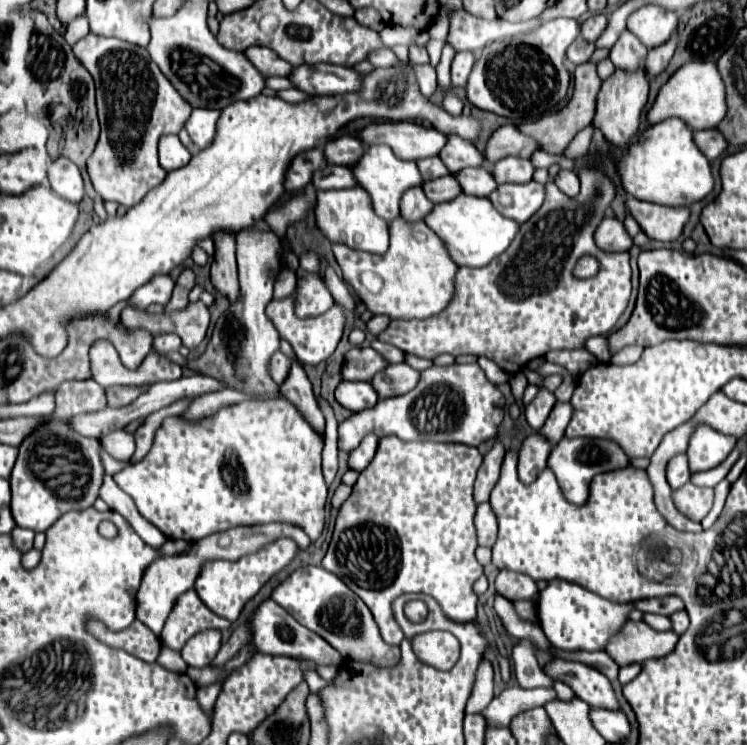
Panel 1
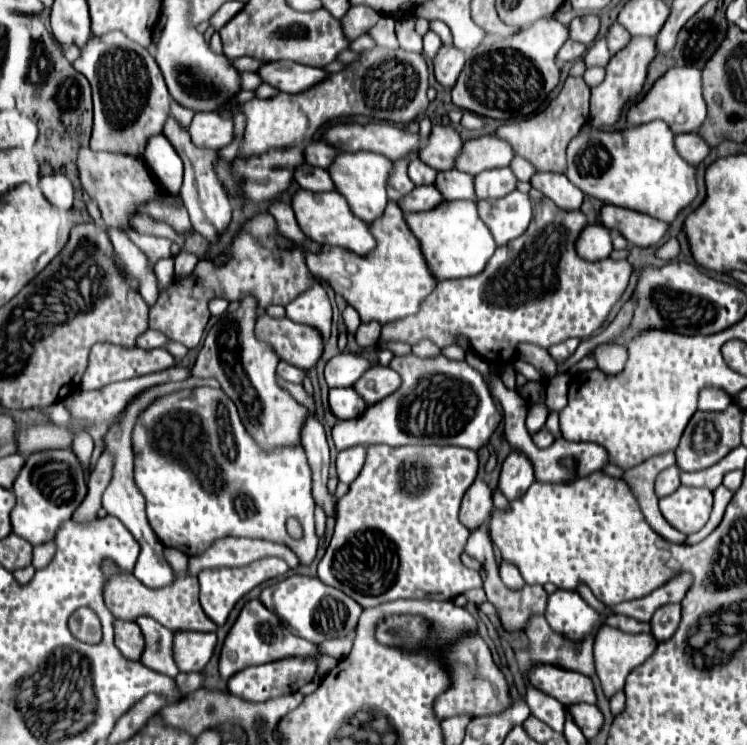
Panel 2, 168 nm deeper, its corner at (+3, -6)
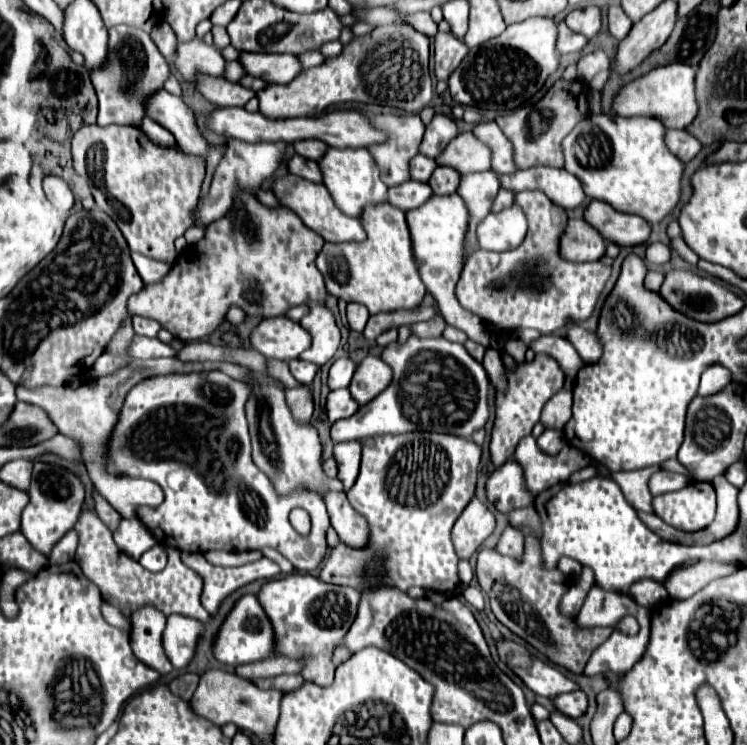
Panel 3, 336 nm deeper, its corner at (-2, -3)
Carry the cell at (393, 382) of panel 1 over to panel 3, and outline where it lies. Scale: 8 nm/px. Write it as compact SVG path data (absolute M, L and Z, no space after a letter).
M365 357L359 369L355 371L349 391L359 405L365 405L371 399L375 399L381 391L385 391L391 379L393 379L393 369L385 361L381 361L379 357Z

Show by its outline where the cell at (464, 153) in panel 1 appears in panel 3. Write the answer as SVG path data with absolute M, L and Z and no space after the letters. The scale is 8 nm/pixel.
M435 115L431 125L427 125L427 129L425 129L425 137L421 141L419 153L427 155L431 159L437 159L445 151L449 141L455 139L457 135L459 135L459 131L457 131L457 125L451 117Z

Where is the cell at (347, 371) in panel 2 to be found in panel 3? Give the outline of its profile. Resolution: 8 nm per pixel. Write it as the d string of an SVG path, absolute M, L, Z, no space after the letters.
M339 357L339 359L335 359L335 363L333 363L331 369L329 369L329 389L349 387L355 369L357 369L357 365L355 365L349 357Z

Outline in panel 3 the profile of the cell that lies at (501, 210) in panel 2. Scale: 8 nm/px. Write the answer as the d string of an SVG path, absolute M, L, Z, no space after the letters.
M517 203L499 213L489 213L477 225L479 247L487 251L515 249L523 241L525 233L527 233L527 217Z

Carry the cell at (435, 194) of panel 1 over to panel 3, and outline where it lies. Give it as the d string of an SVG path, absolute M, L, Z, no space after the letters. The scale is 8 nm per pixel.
M407 181L407 185L391 187L387 193L387 201L393 207L399 207L403 211L411 211L421 207L425 201L429 201L433 195L433 189L427 183L421 181Z

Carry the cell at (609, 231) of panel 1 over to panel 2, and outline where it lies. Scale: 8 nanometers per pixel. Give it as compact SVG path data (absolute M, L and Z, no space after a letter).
M588 224L586 232L578 236L578 256L584 260L604 260L612 252L610 232L600 224Z

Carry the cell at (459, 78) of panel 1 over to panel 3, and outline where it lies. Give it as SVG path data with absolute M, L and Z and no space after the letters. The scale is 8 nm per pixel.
M437 33L435 39L435 77L447 81L449 75L459 67L463 57L469 53L469 47L457 39L453 33Z

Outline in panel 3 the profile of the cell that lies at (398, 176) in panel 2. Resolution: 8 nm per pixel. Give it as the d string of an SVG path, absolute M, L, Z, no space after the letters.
M367 113L367 117L375 119L379 129L387 129L387 133L391 133L391 141L387 141L387 145L375 145L375 149L369 149L371 153L375 153L375 159L379 161L379 169L383 169L383 181L387 183L387 187L395 187L395 185L409 181L411 179L409 161L419 153L419 145L421 145L423 131L425 131L423 121L419 119L419 115L399 115L397 117L397 115Z

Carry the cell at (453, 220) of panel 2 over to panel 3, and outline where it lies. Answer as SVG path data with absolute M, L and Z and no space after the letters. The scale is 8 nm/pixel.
M457 193L447 195L447 197L433 195L425 205L407 211L407 223L411 229L415 259L419 261L419 275L423 277L427 291L437 299L439 311L445 323L461 329L471 341L487 349L491 345L491 337L487 329L483 329L483 321L479 321L479 317L475 317L473 313L467 313L459 305L459 301L455 301L455 285L467 263L465 237L467 237L467 227L469 227L469 209L463 197L459 197Z

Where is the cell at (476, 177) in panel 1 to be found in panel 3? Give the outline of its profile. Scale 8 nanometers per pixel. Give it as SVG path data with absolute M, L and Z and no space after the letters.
M437 167L427 183L431 185L435 195L453 195L457 193L457 187L461 183L461 175L451 167Z

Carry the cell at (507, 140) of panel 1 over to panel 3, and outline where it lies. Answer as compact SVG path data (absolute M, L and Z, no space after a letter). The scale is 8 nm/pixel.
M459 133L455 141L447 145L443 157L439 157L437 163L459 169L461 175L475 171L489 171L491 149L483 141L479 141L473 133Z

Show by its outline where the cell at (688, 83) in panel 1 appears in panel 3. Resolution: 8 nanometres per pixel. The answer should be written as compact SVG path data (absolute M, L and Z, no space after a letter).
M671 63L665 67L657 67L647 75L635 79L633 83L625 85L613 103L613 109L621 117L653 117L663 121L667 129L685 129L693 123L699 113L699 105L695 99L695 67L687 63Z

